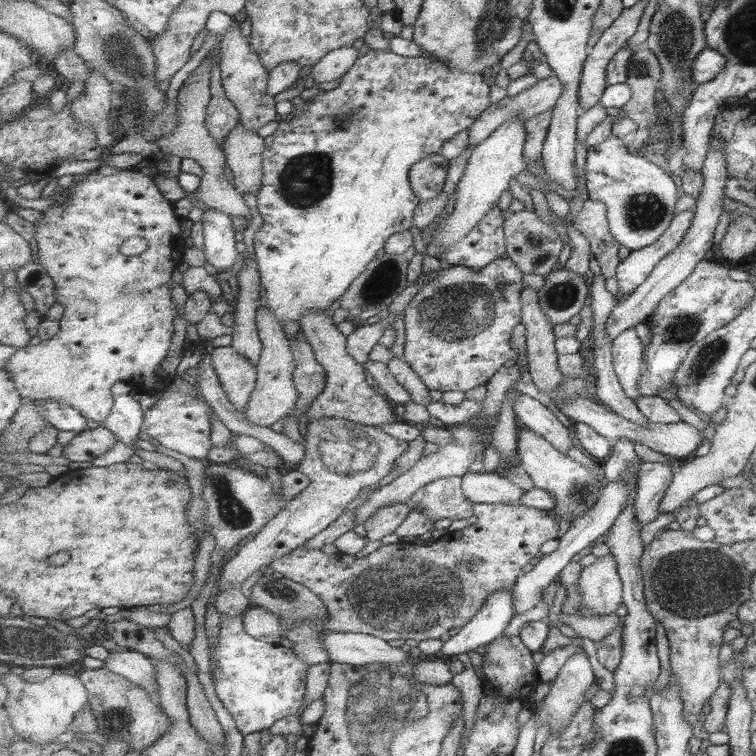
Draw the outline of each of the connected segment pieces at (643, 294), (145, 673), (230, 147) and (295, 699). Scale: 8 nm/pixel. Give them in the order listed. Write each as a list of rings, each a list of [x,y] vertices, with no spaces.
[[[715,133],[711,137],[711,143],[705,155],[705,165],[701,176],[705,178],[703,182],[703,191],[701,197],[696,202],[696,213],[691,224],[691,228],[687,231],[685,238],[676,250],[668,254],[657,264],[652,270],[651,276],[641,285],[635,292],[620,299],[618,305],[613,309],[611,316],[607,319],[607,336],[614,339],[617,338],[625,330],[634,327],[639,322],[648,322],[649,315],[653,316],[655,308],[659,307],[659,303],[669,294],[674,291],[682,282],[693,274],[697,265],[705,258],[705,254],[711,250],[713,240],[715,240],[715,228],[719,226],[719,216],[723,212],[725,206],[725,184],[729,180],[729,169],[727,169],[727,151],[725,151],[725,139],[721,139],[719,133]]]
[[[122,647],[122,649],[112,652],[104,664],[109,670],[139,684],[143,690],[151,694],[153,699],[159,699],[160,684],[156,677],[156,666],[150,656]]]
[[[237,122],[235,130],[229,132],[223,150],[226,162],[234,174],[233,183],[241,194],[254,194],[256,197],[263,186],[263,154],[266,150],[266,138],[251,132]]]
[[[220,613],[219,636],[215,644],[208,647],[210,654],[210,673],[216,689],[216,696],[224,708],[232,715],[236,727],[244,736],[261,732],[271,728],[277,720],[285,716],[297,716],[297,710],[303,706],[303,698],[307,692],[307,668],[309,664],[301,662],[292,647],[287,648],[281,644],[274,645],[263,642],[247,632],[243,622],[243,615],[225,615]]]

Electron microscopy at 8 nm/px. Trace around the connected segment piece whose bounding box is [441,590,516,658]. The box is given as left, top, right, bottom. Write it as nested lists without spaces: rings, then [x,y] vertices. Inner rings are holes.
[[[501,590],[491,594],[485,605],[471,622],[444,642],[441,652],[444,656],[455,658],[457,654],[475,650],[479,646],[487,648],[491,642],[502,637],[515,618],[514,590]]]

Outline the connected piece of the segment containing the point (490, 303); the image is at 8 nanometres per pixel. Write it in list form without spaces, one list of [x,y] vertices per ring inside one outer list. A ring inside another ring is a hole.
[[[509,257],[499,258],[482,269],[459,265],[443,269],[421,288],[407,307],[403,358],[431,390],[465,392],[485,386],[509,360],[517,361],[517,352],[511,346],[511,332],[517,324],[522,324],[522,292],[526,285],[524,272]]]

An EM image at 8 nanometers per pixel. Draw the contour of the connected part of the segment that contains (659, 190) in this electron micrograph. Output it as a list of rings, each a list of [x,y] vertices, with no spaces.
[[[611,134],[605,142],[588,148],[585,167],[587,168],[585,180],[589,198],[601,200],[603,204],[607,204],[610,231],[616,236],[616,240],[630,250],[643,249],[658,242],[676,217],[675,206],[682,197],[671,174],[657,163],[651,162],[650,159],[634,154],[629,141],[615,134]]]

